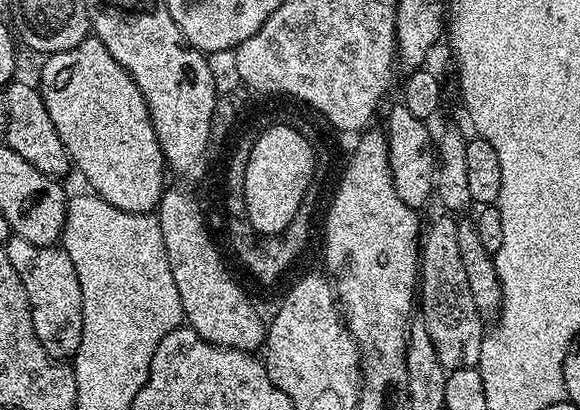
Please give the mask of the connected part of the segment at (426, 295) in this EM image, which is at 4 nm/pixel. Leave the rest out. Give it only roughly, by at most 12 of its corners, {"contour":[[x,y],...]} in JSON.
{"contour":[[456,220],[422,236],[418,312],[444,369],[479,365],[485,321]]}

